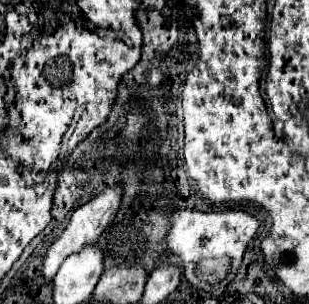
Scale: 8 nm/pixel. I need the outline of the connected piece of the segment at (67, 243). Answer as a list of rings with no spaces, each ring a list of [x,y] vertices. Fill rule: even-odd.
[[[109,187],[103,193],[99,193],[97,197],[93,197],[91,201],[79,205],[73,211],[67,229],[63,231],[63,235],[57,241],[53,241],[53,245],[47,249],[47,253],[45,253],[43,261],[41,261],[41,275],[43,275],[43,279],[47,283],[53,281],[53,277],[55,277],[55,273],[57,273],[57,269],[63,263],[65,257],[69,257],[71,253],[81,251],[83,247],[87,247],[87,245],[91,245],[91,243],[95,243],[99,239],[99,235],[107,229],[107,225],[113,223],[113,219],[117,215],[117,209],[119,209],[119,203],[121,203],[121,189],[119,187]]]

